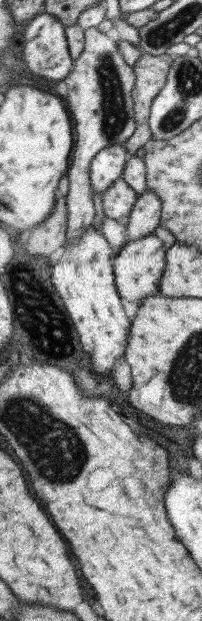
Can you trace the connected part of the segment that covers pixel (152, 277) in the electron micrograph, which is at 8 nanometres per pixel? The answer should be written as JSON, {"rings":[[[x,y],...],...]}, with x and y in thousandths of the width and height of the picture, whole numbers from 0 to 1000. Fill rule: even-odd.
{"rings":[[[757,374],[713,378],[698,385],[629,388],[589,407],[554,415],[564,456],[584,478],[693,491],[713,477],[787,472],[782,457],[792,457],[792,444],[812,435],[812,412],[812,395]]]}

